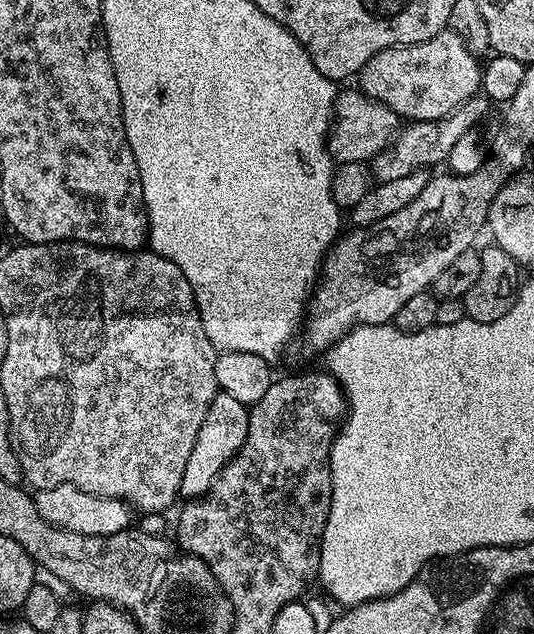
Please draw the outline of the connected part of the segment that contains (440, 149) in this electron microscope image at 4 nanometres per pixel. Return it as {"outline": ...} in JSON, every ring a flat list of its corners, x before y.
{"outline":[[483,96,472,97,462,103,450,115,437,121,414,121,405,124,396,134,396,140,370,162,372,176,377,182,390,179,402,179,402,175,410,175,415,169,428,169,432,165,443,166,450,155,450,147,458,143,462,135,473,132,480,121,480,116,490,108]]}

